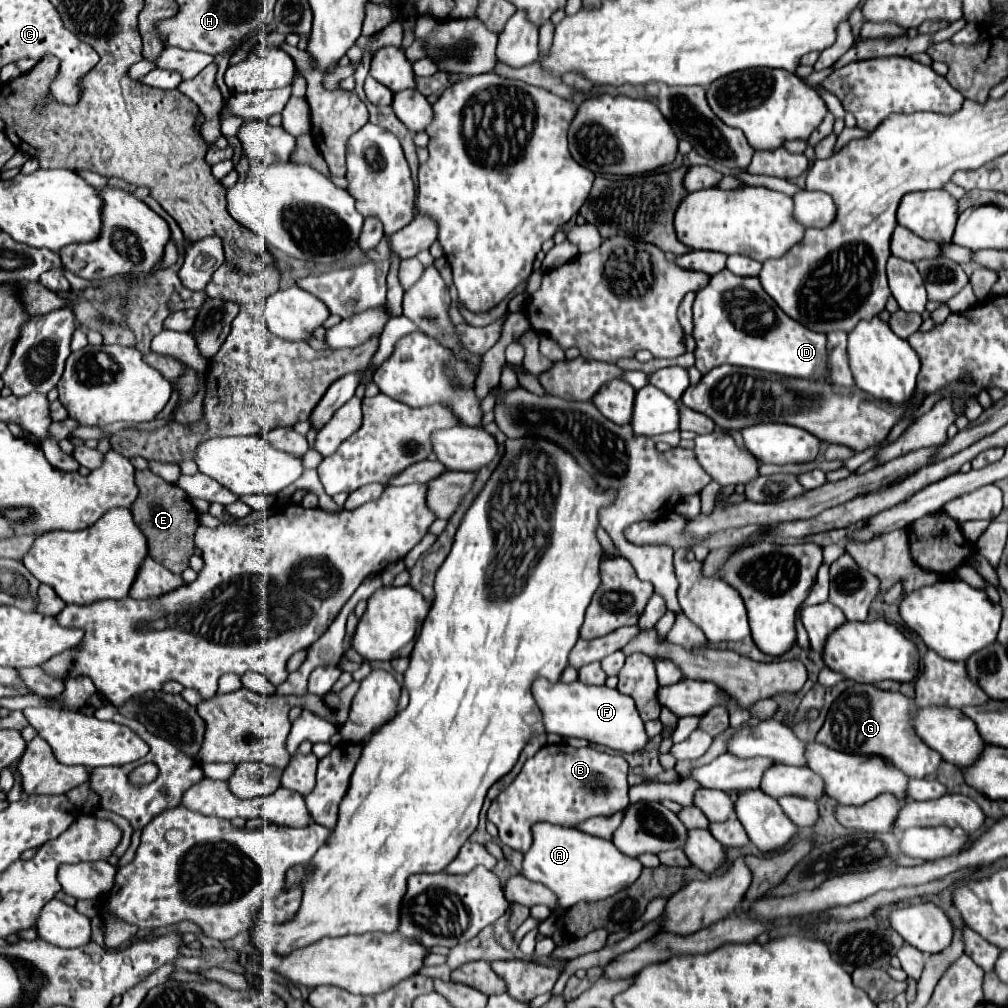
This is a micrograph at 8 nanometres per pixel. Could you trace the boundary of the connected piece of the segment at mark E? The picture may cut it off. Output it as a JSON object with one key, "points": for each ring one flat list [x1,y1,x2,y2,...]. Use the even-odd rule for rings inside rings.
{"points":[[151,470,137,472,135,484,139,486,139,498,131,506,131,512,135,524,143,530,143,534,149,540,149,556,173,574,181,574,185,568,189,568,189,558,195,550,193,534,199,528,199,512,193,508,185,490,165,482]]}

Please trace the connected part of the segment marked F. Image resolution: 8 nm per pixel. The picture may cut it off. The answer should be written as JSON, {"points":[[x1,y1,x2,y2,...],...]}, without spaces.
{"points":[[539,678,535,680,531,692,543,714,547,732,563,738,585,738,591,744,601,744,621,752,637,752,649,740,631,696,619,694,619,690,611,690,607,686,589,686,579,680,569,684,559,680,551,684,549,680]]}

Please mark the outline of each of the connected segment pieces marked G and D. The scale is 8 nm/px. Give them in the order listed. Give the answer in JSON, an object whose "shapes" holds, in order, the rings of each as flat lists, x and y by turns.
{"shapes":[[[853,684,831,706,817,742,847,754,879,756,911,778,925,778,937,772,943,758,929,748,913,728,913,698,901,692,885,692,873,684]],[[729,270,711,276,709,284,697,292,693,320,693,336,697,342,695,366,701,374,707,374,721,364,733,364,789,378,829,382,827,336,789,318,763,290,759,278,741,278]]]}

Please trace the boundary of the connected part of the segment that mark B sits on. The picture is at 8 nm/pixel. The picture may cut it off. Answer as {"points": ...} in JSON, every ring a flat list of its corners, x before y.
{"points":[[547,744,533,758,529,758,519,776,491,802,487,818,499,828,499,838,513,850,527,852,531,846,531,826,537,822,551,822,559,826,577,826,591,816,615,814,627,808,627,770,629,764,619,754,607,754,593,746,571,748,569,744]]}

